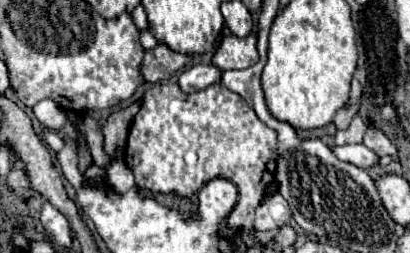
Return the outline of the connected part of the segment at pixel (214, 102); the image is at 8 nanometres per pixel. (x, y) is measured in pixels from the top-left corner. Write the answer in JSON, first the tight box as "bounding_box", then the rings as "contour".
{"bounding_box":[125,82,277,232],"contour":[[[175,82],[153,84],[145,90],[145,100],[133,118],[129,128],[127,144],[125,144],[125,164],[135,176],[135,182],[141,188],[161,194],[175,194],[183,200],[189,200],[205,182],[211,178],[227,178],[239,190],[239,200],[235,208],[229,212],[225,224],[237,232],[253,232],[253,218],[257,206],[265,198],[265,190],[275,178],[275,150],[277,150],[277,132],[263,124],[255,110],[247,106],[247,102],[227,90],[221,84],[211,84],[211,88],[203,88],[195,94],[185,94]]]}

